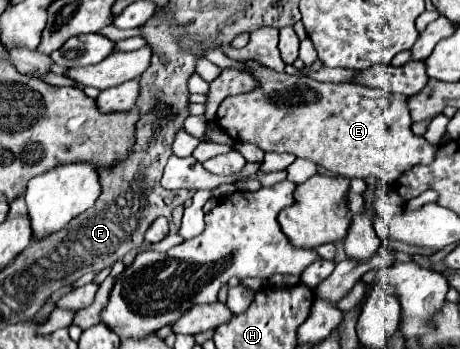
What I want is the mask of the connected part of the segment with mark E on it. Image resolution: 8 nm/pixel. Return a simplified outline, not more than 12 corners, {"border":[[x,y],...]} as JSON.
{"border":[[240,64],[218,126],[348,178],[396,182],[438,146],[406,96]]}

